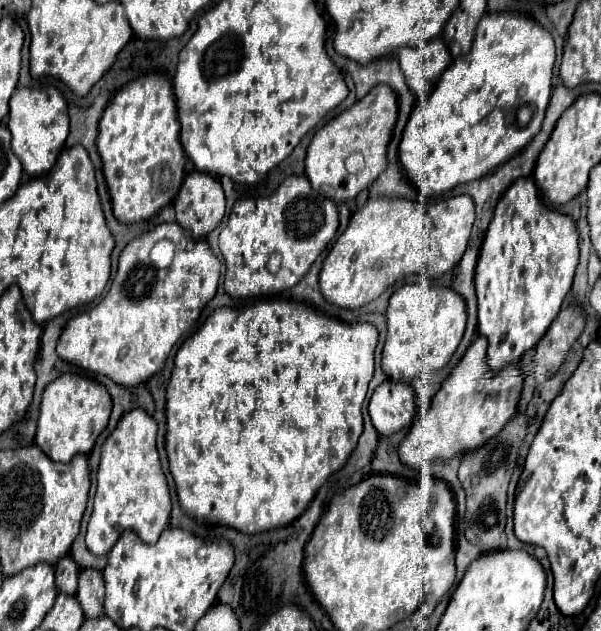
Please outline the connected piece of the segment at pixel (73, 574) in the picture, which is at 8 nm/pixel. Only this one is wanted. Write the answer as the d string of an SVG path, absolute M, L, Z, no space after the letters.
M65 554L63 558L59 558L59 562L55 564L55 584L59 586L59 592L63 594L75 594L77 590L77 578L79 578L79 566L77 562Z

